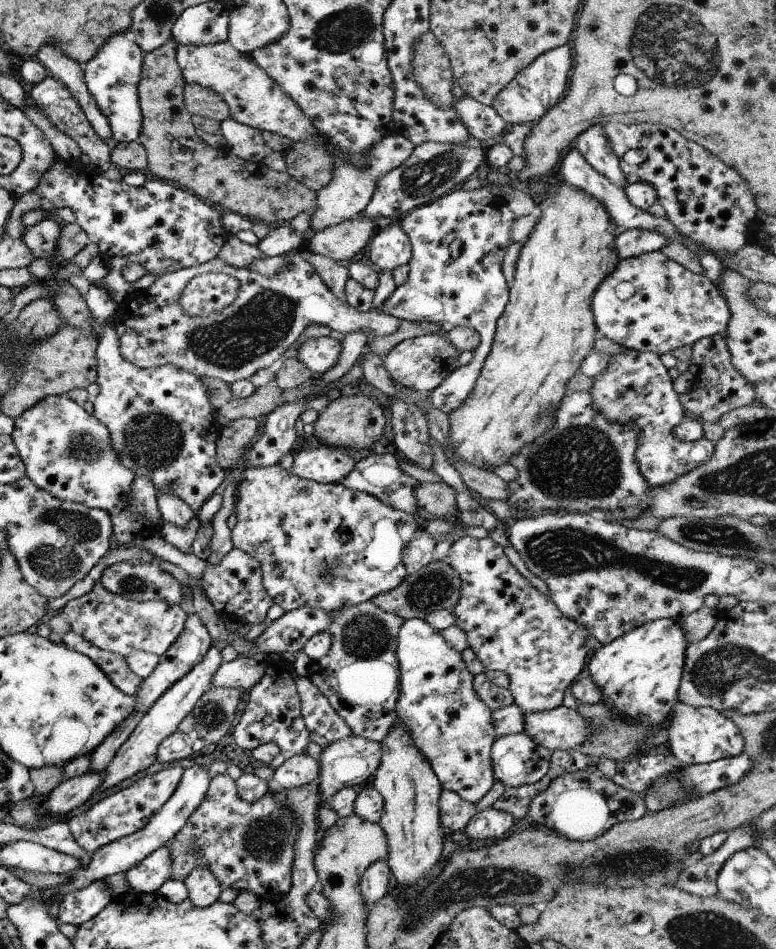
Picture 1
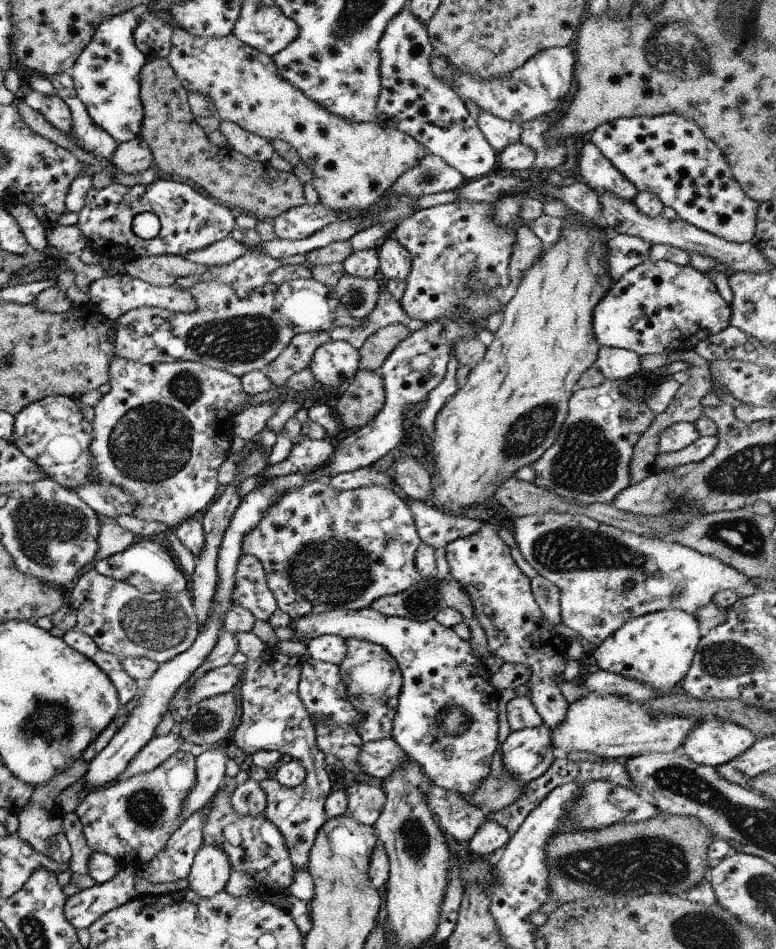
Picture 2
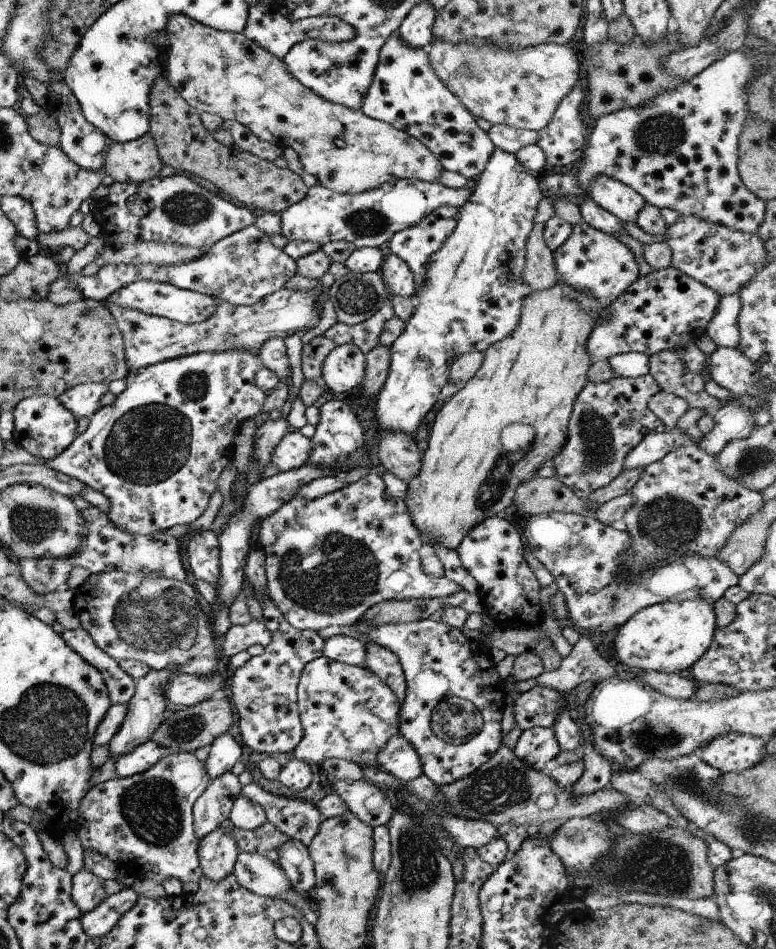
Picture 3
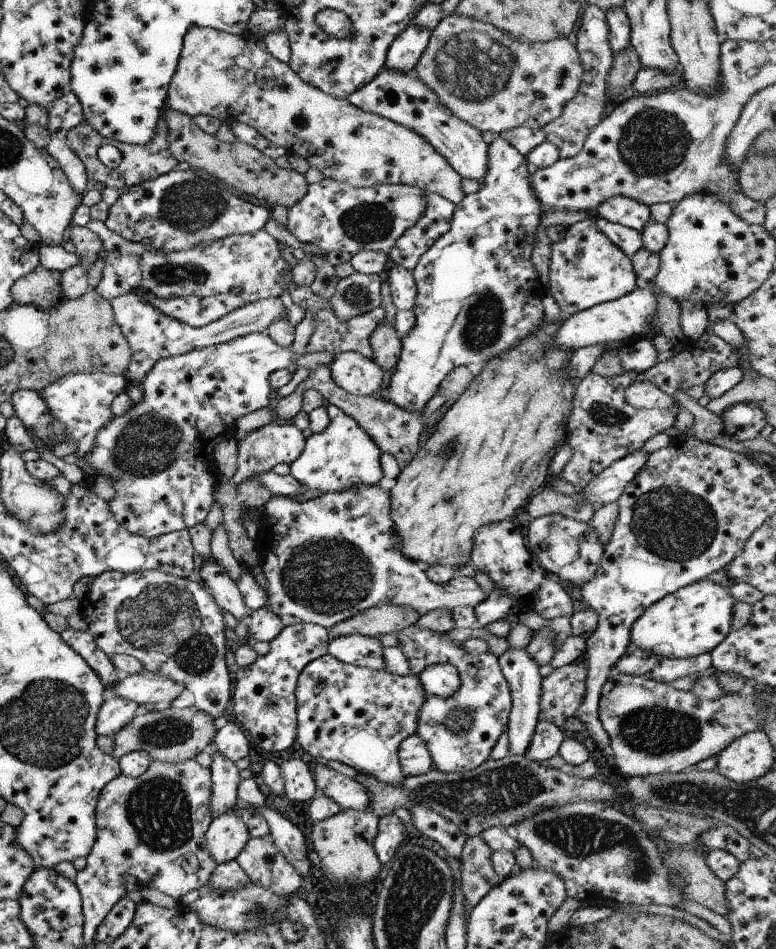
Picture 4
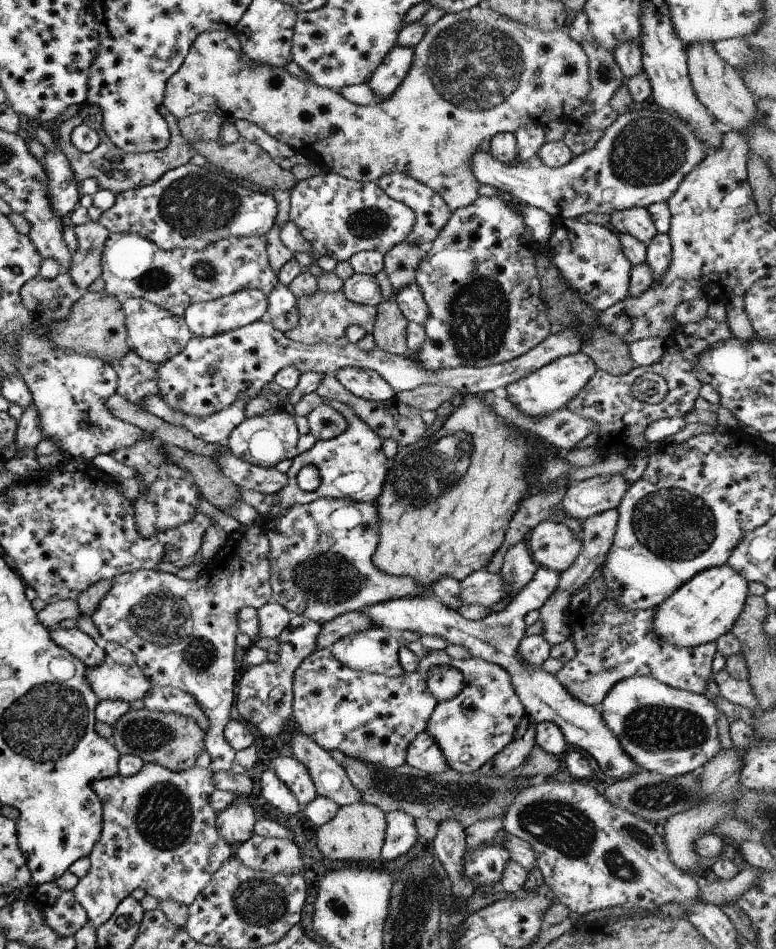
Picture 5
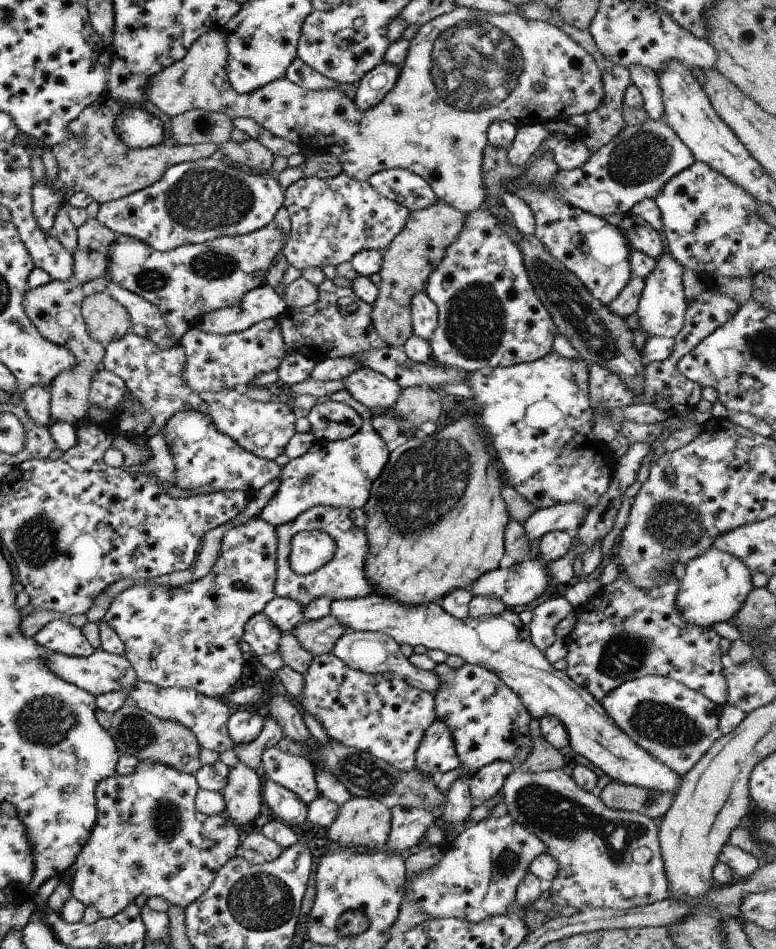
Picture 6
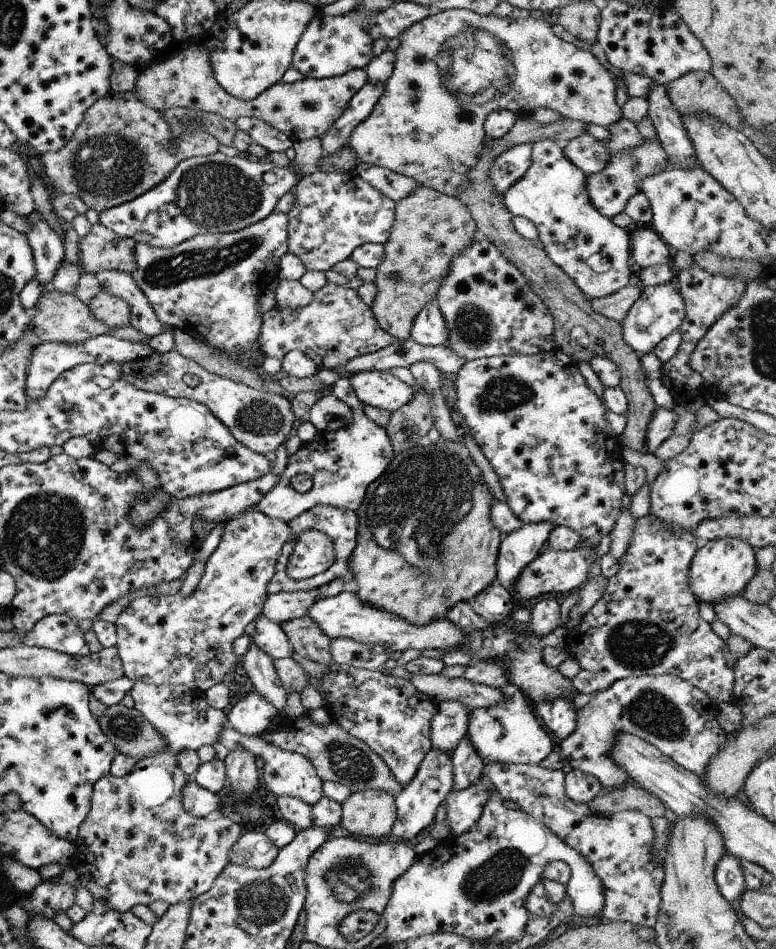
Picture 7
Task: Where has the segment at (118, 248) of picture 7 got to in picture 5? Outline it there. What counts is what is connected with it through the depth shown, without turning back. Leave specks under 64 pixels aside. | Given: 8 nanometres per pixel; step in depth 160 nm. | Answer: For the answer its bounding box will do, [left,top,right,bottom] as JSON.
[69,221,110,294]

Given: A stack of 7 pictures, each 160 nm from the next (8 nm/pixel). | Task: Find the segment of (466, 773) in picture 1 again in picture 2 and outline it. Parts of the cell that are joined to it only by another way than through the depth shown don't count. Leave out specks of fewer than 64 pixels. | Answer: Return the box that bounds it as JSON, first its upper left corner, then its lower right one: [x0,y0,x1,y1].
[288,607,499,796]

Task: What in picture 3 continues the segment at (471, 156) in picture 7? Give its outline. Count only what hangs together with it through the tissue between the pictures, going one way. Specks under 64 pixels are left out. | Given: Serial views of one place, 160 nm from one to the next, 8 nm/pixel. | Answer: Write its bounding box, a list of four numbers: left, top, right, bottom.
[164,13,582,195]

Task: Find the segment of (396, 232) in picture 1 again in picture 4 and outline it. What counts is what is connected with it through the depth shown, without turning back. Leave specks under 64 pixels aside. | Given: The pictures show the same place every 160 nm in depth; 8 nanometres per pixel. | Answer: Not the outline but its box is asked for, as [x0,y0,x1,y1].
[385,264,416,310]

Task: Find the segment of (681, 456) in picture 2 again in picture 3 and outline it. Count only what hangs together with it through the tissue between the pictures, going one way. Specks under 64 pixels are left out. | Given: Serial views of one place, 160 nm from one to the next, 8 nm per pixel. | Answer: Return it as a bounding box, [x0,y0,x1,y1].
[695,404,755,455]

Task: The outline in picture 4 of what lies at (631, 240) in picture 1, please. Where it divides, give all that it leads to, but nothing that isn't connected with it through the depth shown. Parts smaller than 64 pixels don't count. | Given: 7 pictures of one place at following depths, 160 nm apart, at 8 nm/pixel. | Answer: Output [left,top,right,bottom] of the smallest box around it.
[547,218,636,315]

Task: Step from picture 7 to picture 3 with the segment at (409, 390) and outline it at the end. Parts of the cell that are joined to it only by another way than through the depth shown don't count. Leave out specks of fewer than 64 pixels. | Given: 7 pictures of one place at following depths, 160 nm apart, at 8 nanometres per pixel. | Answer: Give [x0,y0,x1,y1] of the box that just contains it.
[320,343,364,394]

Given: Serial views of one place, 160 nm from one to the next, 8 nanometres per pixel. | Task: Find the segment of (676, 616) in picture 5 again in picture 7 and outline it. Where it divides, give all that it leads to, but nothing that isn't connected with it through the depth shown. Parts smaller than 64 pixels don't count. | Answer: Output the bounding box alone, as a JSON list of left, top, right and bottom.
[687,538,758,605]

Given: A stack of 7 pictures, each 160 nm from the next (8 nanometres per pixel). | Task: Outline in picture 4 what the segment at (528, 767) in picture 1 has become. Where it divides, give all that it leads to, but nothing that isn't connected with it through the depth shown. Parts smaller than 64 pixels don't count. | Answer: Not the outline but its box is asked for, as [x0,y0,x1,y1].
[523,720,563,761]

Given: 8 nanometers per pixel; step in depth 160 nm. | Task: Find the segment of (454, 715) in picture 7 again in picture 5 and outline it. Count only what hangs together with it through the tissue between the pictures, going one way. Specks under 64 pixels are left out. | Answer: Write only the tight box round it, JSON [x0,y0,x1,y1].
[404,731,448,774]

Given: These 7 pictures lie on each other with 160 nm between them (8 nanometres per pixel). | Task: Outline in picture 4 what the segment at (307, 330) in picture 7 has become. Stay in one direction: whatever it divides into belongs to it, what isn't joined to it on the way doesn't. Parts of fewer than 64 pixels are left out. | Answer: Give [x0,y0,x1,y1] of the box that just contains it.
[288,282,384,358]

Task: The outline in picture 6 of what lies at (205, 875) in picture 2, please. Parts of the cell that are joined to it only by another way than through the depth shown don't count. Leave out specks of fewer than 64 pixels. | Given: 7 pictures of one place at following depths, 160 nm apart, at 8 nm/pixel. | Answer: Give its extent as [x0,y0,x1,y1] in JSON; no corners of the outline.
[221,762,262,827]

